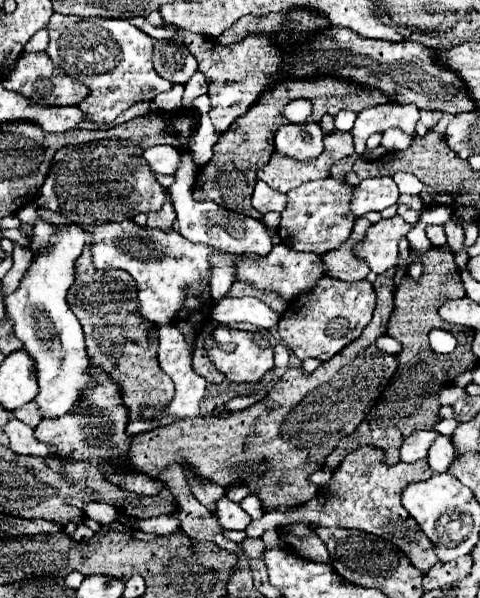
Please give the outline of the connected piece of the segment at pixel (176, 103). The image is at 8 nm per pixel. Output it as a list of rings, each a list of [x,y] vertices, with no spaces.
[[[174,84],[170,91],[160,93],[154,101],[159,110],[165,112],[174,112],[179,110],[182,106],[182,95],[184,92],[184,85]]]

